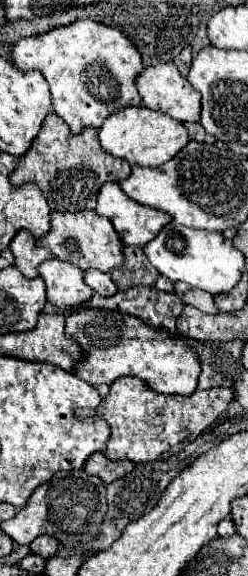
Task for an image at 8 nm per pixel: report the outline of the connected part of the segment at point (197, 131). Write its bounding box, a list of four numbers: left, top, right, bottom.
[184,122,216,142]

